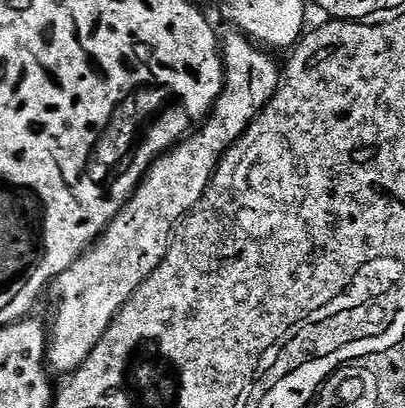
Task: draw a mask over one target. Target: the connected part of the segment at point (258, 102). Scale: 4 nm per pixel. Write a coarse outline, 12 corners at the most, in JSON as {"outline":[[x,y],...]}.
{"outline":[[248,35],[225,88],[51,284],[47,363],[72,373],[165,259],[279,82]]}

